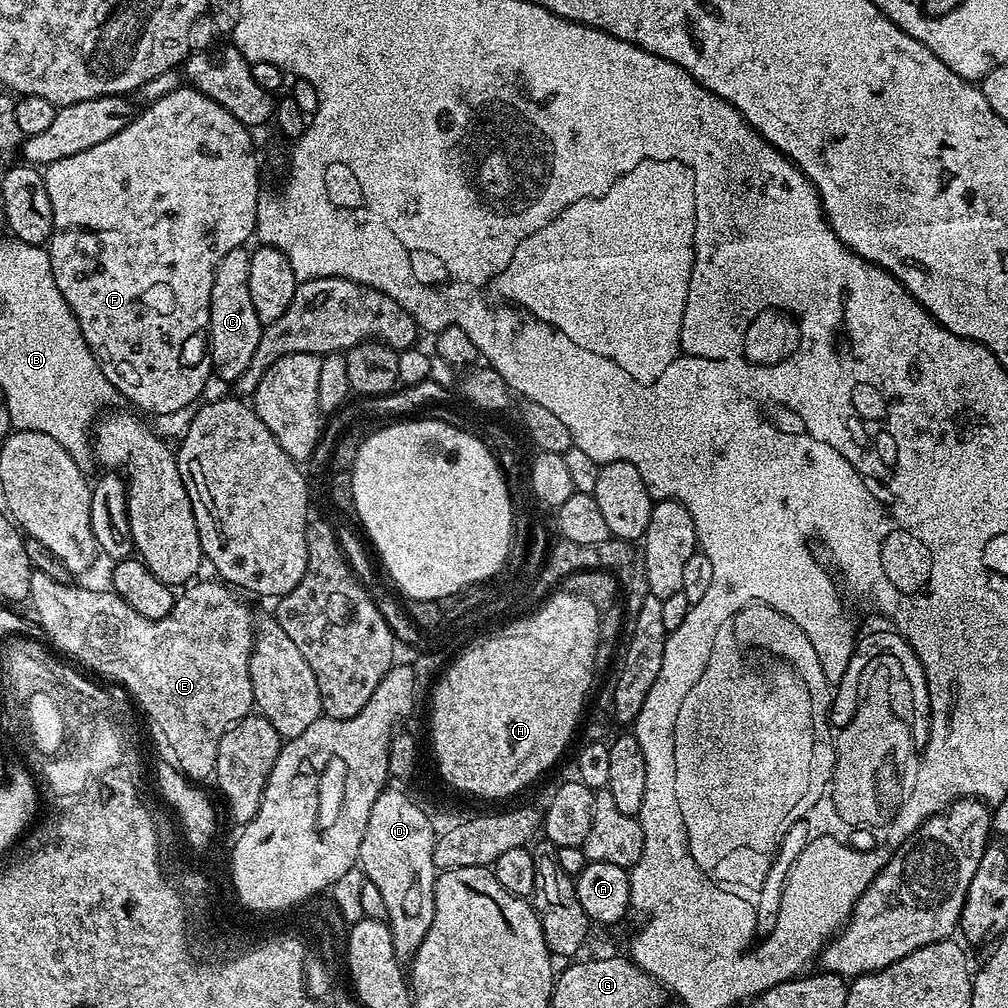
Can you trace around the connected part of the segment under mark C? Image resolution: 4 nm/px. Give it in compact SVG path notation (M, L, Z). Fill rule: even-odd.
M247 247L235 248L218 262L210 290L208 350L217 377L235 382L243 374L246 366L250 366L250 358L254 358L254 350L258 350L261 327L254 302L250 302L250 252Z

